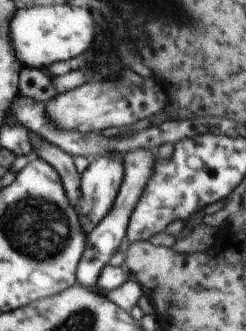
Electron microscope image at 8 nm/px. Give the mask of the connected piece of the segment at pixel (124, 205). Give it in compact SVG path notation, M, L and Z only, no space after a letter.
M133 149L133 151L127 151L125 153L123 181L115 203L111 211L107 213L107 217L97 227L93 227L93 230L86 235L87 243L85 245L85 251L81 255L76 273L77 283L83 287L95 287L101 269L108 265L109 259L118 251L123 237L126 236L126 229L131 214L151 177L151 173L153 173L153 165L155 165L156 159L157 155L153 154L153 151L149 151L149 149Z

